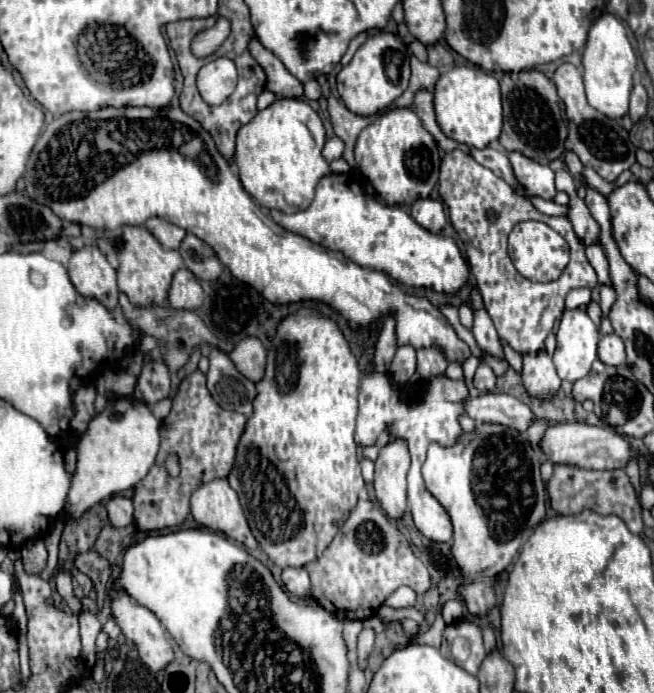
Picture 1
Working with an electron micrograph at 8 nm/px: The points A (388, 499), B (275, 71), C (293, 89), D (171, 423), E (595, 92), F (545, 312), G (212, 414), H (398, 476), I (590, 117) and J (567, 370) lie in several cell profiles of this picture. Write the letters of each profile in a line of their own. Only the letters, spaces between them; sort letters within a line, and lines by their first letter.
A H
B C
D G
E
F
I
J

